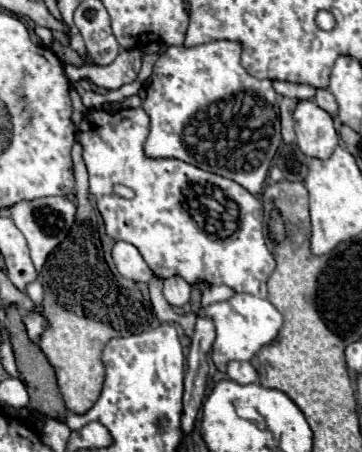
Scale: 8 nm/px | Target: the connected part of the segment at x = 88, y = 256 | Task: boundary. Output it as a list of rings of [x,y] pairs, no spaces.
[[[82,144],[72,148],[74,176],[76,176],[76,222],[66,240],[48,256],[44,276],[42,318],[46,322],[38,346],[54,366],[58,386],[66,408],[74,414],[86,414],[100,396],[104,382],[104,366],[100,360],[102,348],[110,338],[142,332],[152,322],[152,310],[144,304],[138,290],[120,286],[102,252],[98,236],[98,210],[88,194],[88,170],[82,158]]]

